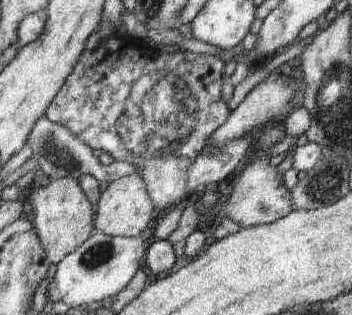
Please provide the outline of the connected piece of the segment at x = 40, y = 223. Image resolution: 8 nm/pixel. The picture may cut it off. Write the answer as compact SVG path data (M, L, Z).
M50 178L46 186L30 185L30 196L23 199L31 203L35 218L32 224L50 264L58 265L69 253L75 252L95 232L95 206L89 202L78 179Z

